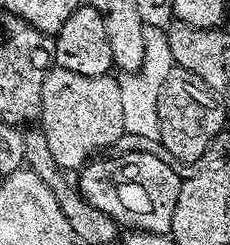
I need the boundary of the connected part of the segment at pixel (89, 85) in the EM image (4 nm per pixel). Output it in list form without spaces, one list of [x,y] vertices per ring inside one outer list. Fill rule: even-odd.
[[[57,67],[47,69],[42,88],[40,128],[44,139],[48,139],[52,159],[56,159],[64,171],[81,170],[97,154],[94,153],[97,149],[119,144],[125,127],[118,80],[114,75],[93,77]]]

